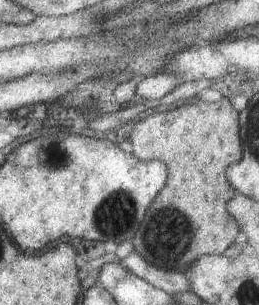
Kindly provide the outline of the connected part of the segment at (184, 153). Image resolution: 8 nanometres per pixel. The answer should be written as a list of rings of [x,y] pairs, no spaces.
[[[222,96],[218,102],[198,100],[189,107],[179,107],[167,113],[153,113],[149,117],[143,117],[135,125],[130,137],[135,145],[133,151],[139,159],[145,161],[161,159],[171,169],[167,187],[157,197],[155,205],[151,205],[139,233],[132,241],[134,251],[143,254],[145,259],[153,262],[157,267],[184,272],[194,261],[207,254],[226,255],[229,247],[243,238],[239,222],[228,209],[230,201],[237,195],[237,189],[229,183],[230,178],[225,173],[229,165],[243,159],[239,111],[233,107],[233,103]]]

